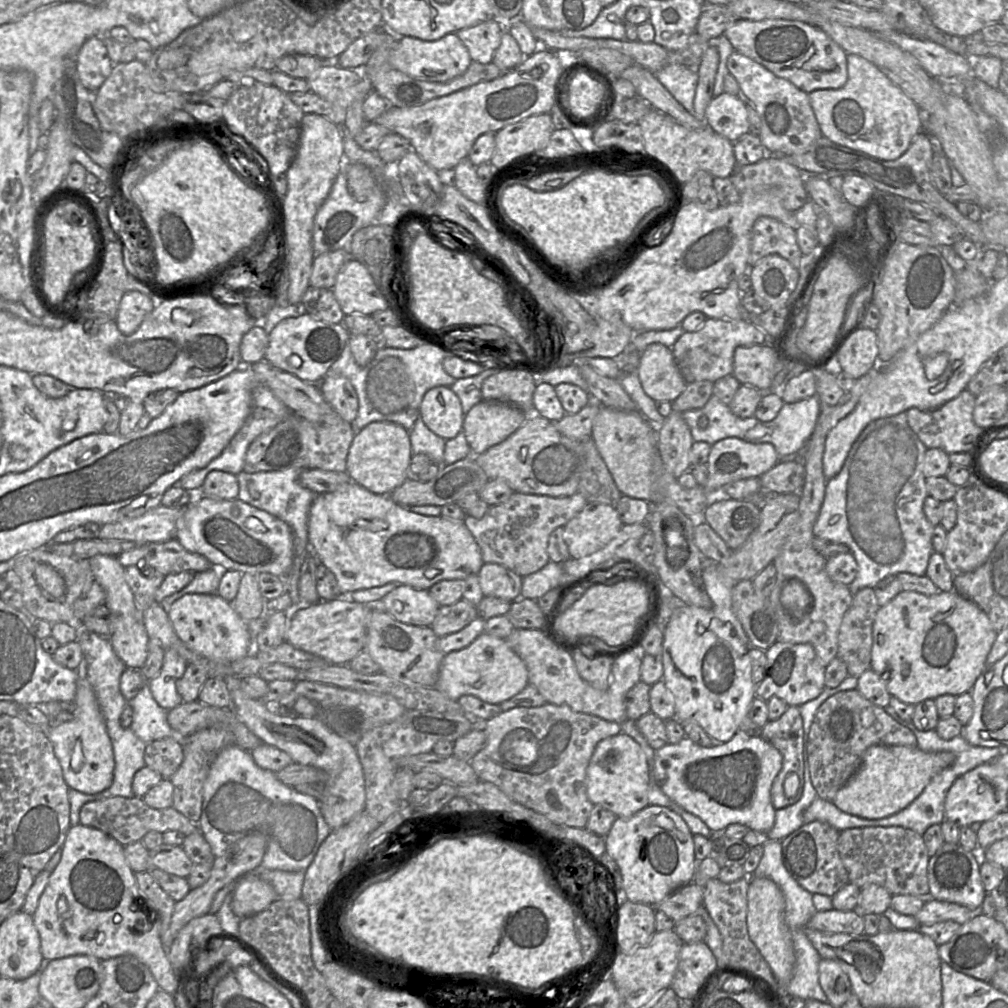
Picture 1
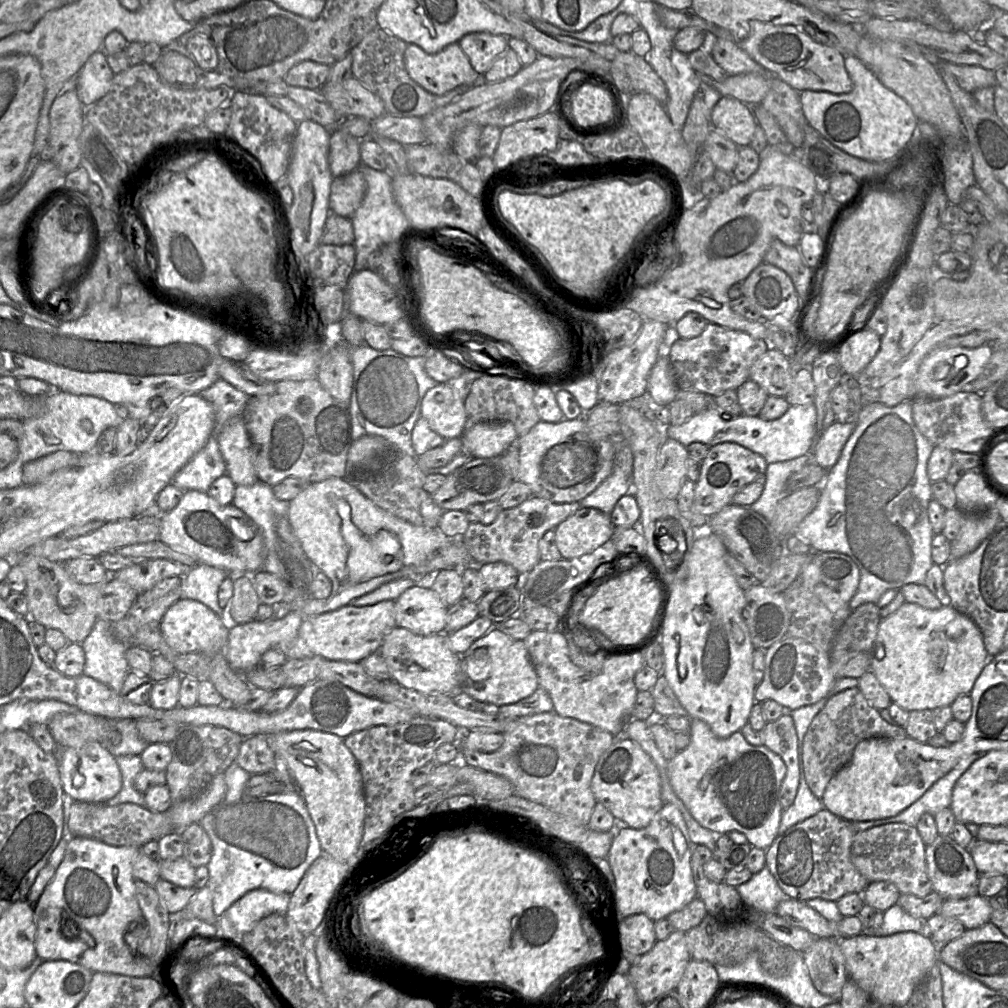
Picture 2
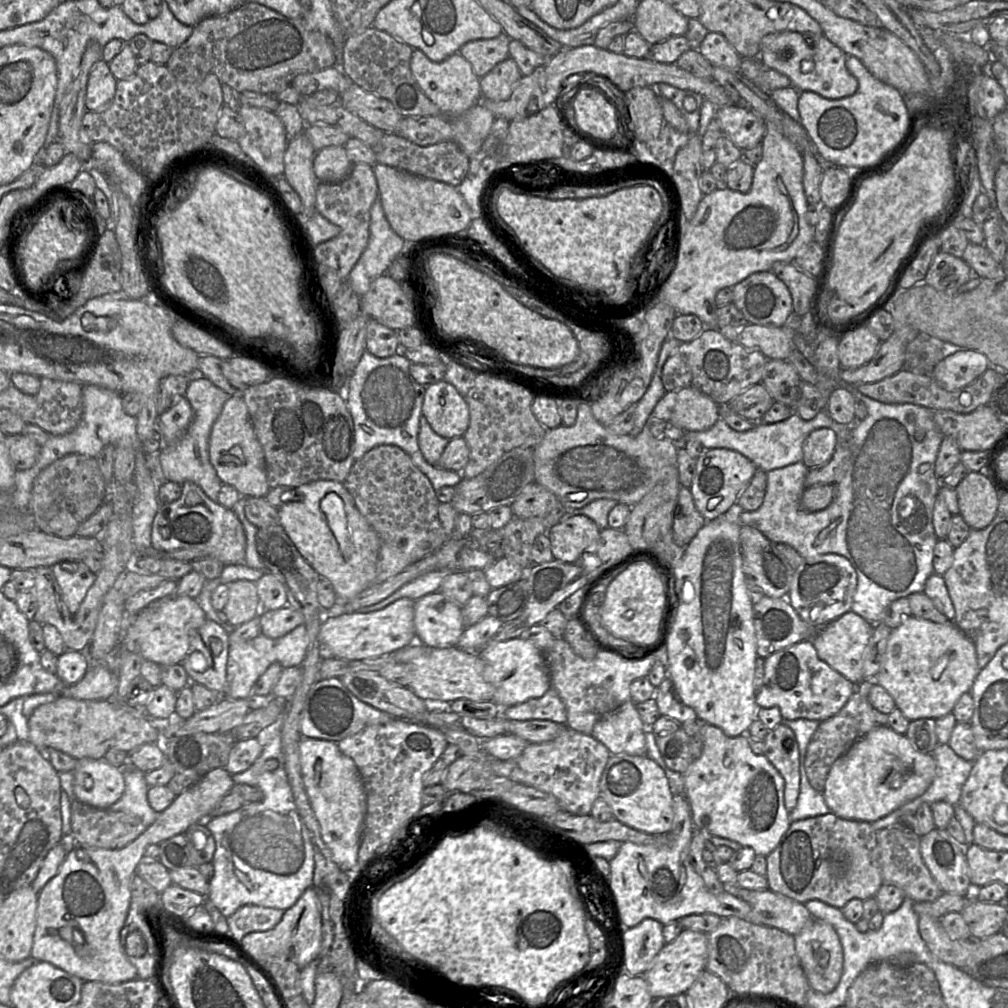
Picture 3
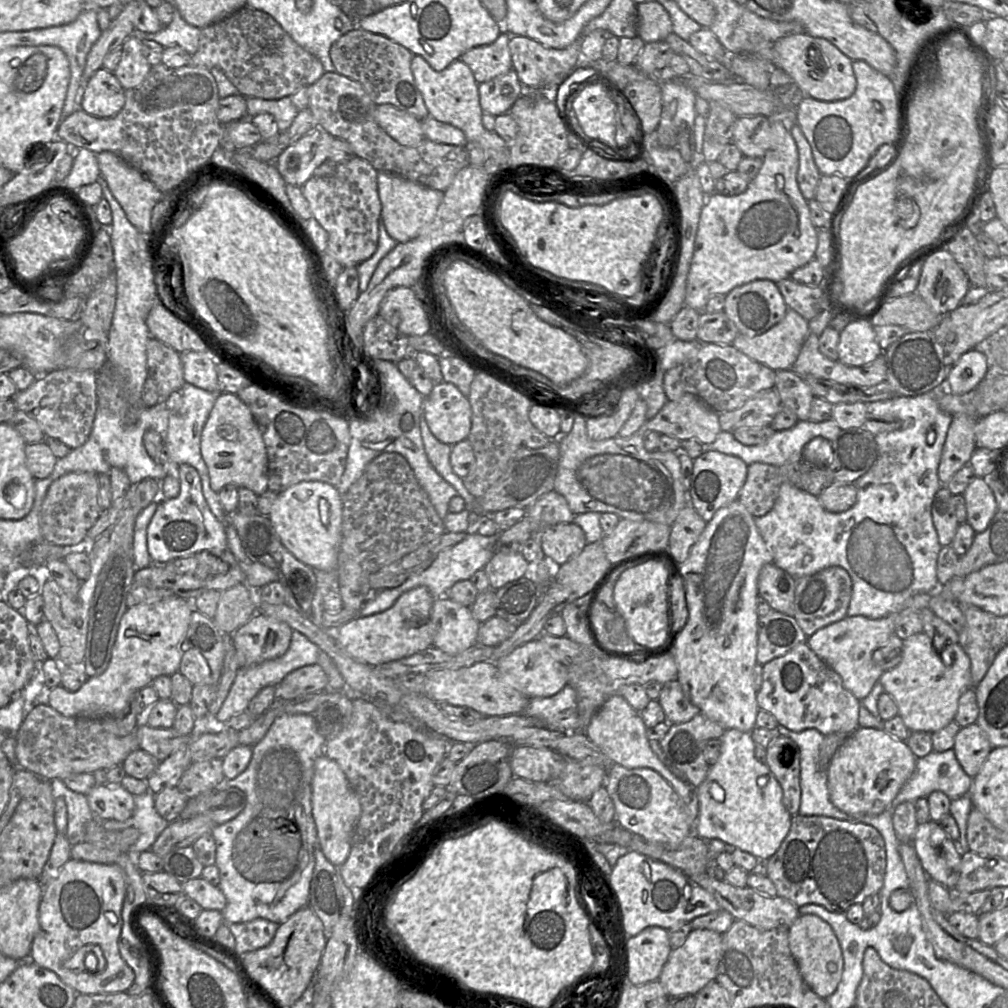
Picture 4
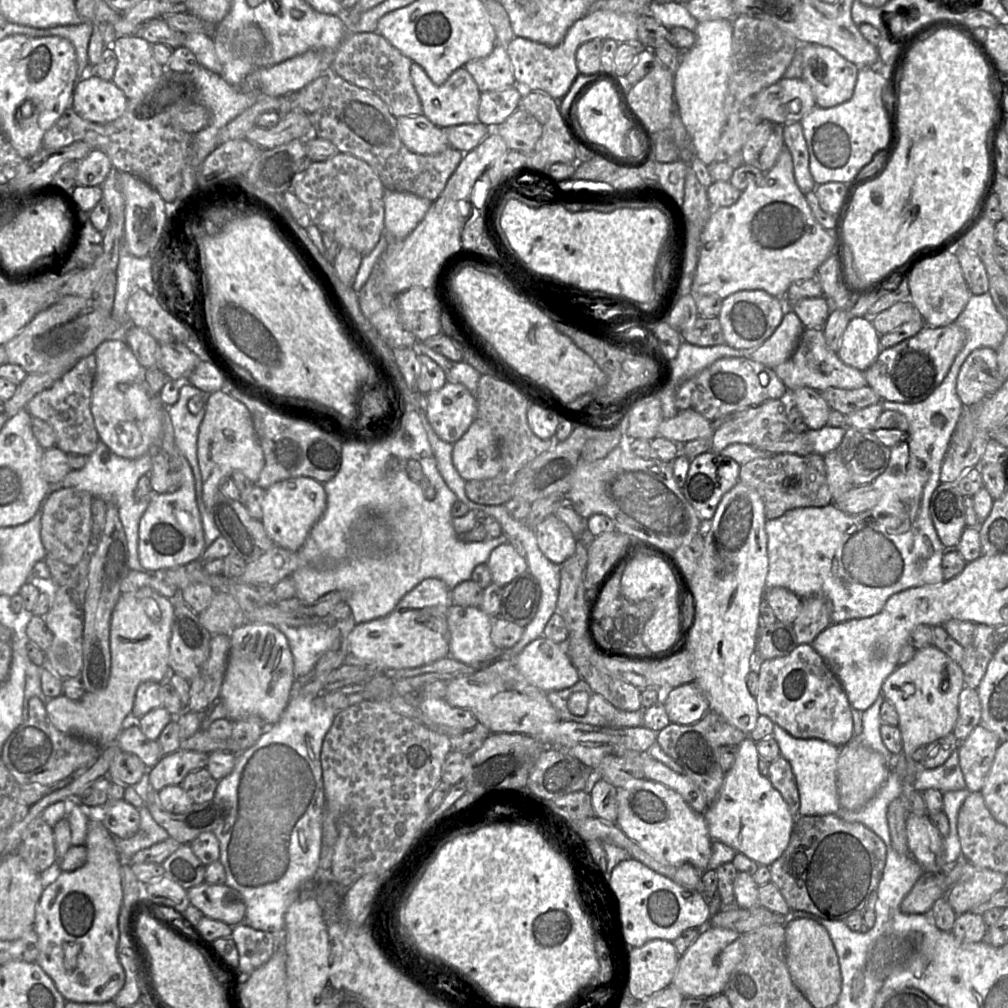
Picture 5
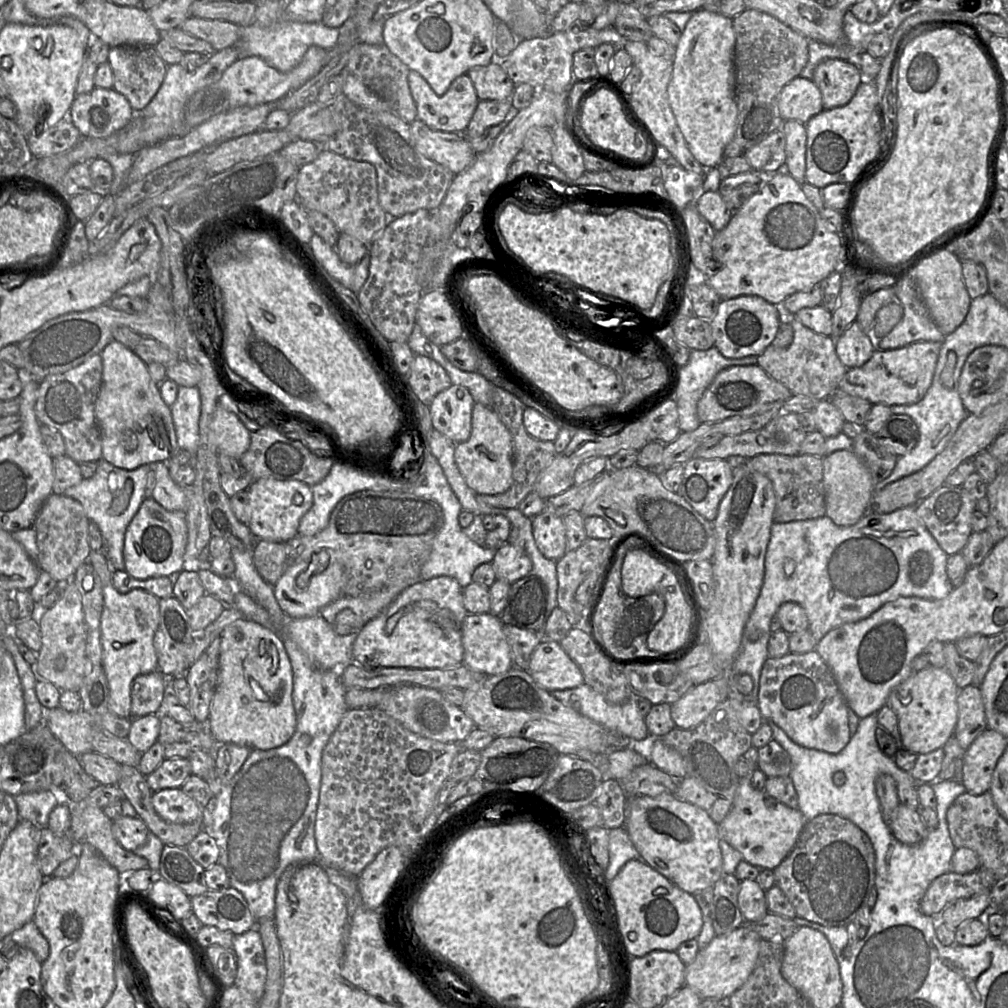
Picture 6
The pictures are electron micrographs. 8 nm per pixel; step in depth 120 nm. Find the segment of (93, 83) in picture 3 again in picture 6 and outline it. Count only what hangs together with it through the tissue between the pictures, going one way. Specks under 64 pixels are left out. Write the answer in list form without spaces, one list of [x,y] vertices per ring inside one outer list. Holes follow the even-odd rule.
[[[94,87],[90,92],[76,95],[70,115],[82,138],[101,138],[126,126],[136,111],[115,89]]]

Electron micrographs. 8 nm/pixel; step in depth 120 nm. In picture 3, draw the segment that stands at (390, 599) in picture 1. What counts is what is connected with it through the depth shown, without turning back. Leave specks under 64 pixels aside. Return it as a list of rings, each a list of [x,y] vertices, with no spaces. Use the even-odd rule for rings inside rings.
[[[440,591],[427,594],[414,603],[414,627],[416,641],[429,647],[457,646],[465,630],[461,606]]]

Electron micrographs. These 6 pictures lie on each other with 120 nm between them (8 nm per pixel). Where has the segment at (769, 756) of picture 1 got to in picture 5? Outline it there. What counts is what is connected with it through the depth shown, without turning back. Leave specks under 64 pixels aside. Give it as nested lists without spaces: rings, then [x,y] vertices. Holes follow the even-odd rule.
[[[747,736],[737,746],[737,756],[733,766],[726,772],[725,779],[716,802],[707,807],[703,813],[709,835],[736,852],[742,853],[760,865],[770,866],[787,848],[795,816],[779,791],[771,784],[768,777],[762,776],[758,769],[759,754],[756,743]]]

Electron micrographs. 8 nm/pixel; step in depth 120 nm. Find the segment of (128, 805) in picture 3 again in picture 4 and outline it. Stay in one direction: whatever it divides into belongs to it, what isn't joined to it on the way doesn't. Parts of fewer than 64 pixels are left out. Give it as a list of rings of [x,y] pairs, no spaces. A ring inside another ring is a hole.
[[[150,790],[140,795],[134,795],[134,812],[127,820],[108,819],[102,821],[103,827],[110,831],[130,827],[138,829],[139,838],[128,850],[128,854],[131,856],[137,856],[141,852],[150,850],[159,835],[169,825],[169,822],[157,812],[154,795]]]

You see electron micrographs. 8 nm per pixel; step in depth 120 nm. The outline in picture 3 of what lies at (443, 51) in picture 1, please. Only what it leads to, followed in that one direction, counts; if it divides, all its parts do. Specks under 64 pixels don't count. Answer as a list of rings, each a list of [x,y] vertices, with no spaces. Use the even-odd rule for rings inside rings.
[[[413,49],[410,71],[419,88],[439,108],[444,117],[460,116],[474,105],[481,103],[480,78],[459,52],[442,62],[433,62],[422,51]]]

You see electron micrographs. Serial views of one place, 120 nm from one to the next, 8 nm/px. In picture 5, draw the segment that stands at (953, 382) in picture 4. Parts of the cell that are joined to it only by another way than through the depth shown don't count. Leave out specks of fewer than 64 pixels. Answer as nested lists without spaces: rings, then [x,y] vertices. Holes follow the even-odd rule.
[[[983,347],[972,351],[965,359],[958,373],[956,392],[963,406],[969,408],[980,404],[1002,385],[996,350]]]

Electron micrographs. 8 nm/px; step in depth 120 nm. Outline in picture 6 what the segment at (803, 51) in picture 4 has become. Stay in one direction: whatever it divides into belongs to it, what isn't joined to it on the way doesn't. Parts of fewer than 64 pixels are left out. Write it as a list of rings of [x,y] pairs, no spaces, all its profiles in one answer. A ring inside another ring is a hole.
[[[827,59],[816,66],[812,80],[821,92],[823,109],[832,109],[850,102],[862,74],[855,61]]]

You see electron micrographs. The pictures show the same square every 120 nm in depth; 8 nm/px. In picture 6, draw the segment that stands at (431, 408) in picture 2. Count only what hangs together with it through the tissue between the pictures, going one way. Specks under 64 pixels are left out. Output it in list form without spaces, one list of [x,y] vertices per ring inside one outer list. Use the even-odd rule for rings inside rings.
[[[451,385],[438,393],[429,405],[433,428],[455,444],[466,441],[471,433],[475,401],[462,385]]]

